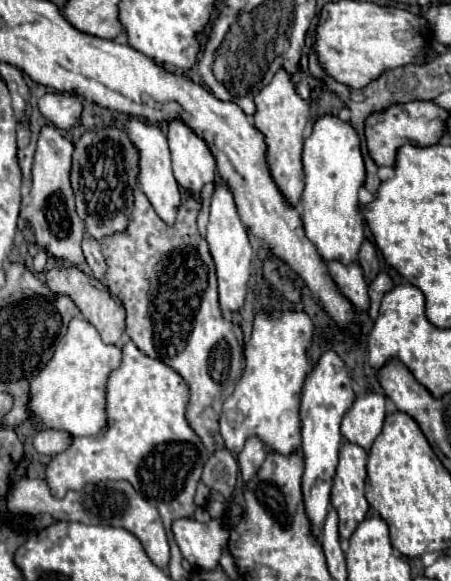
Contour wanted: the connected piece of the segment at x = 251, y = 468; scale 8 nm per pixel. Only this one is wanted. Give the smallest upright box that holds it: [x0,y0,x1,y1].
[237,436,267,480]

